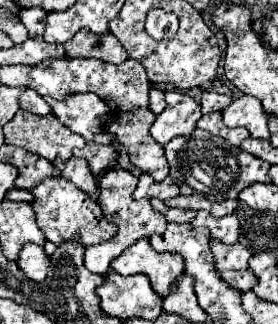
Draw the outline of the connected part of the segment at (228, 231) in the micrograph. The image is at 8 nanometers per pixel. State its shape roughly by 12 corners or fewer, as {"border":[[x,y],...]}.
{"border":[[201,210],[191,222],[193,228],[205,226],[211,238],[235,244],[239,220],[229,214],[215,218]]}

